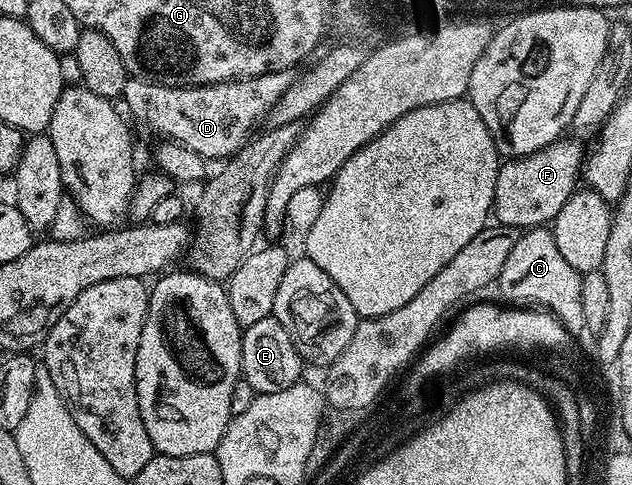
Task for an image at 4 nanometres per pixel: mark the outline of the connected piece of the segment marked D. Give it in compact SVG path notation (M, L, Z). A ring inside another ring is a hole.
M286 69L213 85L161 85L158 81L129 76L122 102L127 116L157 133L157 138L176 141L205 159L227 159L250 140L255 125L271 114L293 80L293 74Z

